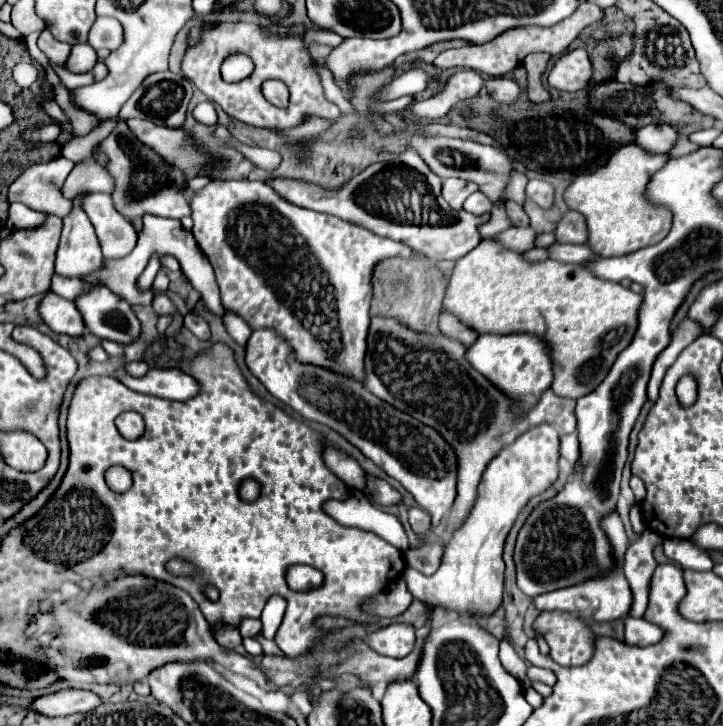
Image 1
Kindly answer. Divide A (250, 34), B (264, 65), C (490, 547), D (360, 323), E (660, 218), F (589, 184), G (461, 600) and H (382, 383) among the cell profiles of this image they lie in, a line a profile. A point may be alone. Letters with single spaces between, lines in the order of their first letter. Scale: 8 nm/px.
A B
C G
D
E F
H

